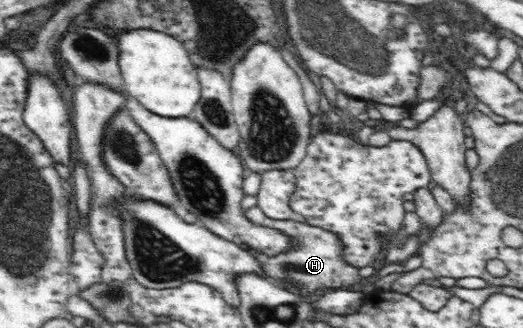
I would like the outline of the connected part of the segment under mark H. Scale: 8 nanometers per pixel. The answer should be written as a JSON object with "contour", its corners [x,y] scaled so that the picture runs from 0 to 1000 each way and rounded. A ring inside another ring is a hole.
{"contour":[[[491,628],[470,643],[470,668],[486,677],[486,686],[537,701],[558,726],[558,756],[553,765],[530,771],[528,780],[512,780],[505,768],[484,771],[499,808],[499,826],[522,857],[539,860],[543,881],[583,909],[620,881],[675,881],[673,869],[685,863],[685,820],[673,808],[660,808],[658,747],[652,747],[650,723],[644,723],[642,710],[589,686],[572,665],[516,668]]]}

